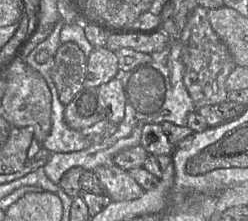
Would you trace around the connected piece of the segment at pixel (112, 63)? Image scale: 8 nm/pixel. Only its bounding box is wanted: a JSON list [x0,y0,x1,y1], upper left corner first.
[83,47,120,88]

